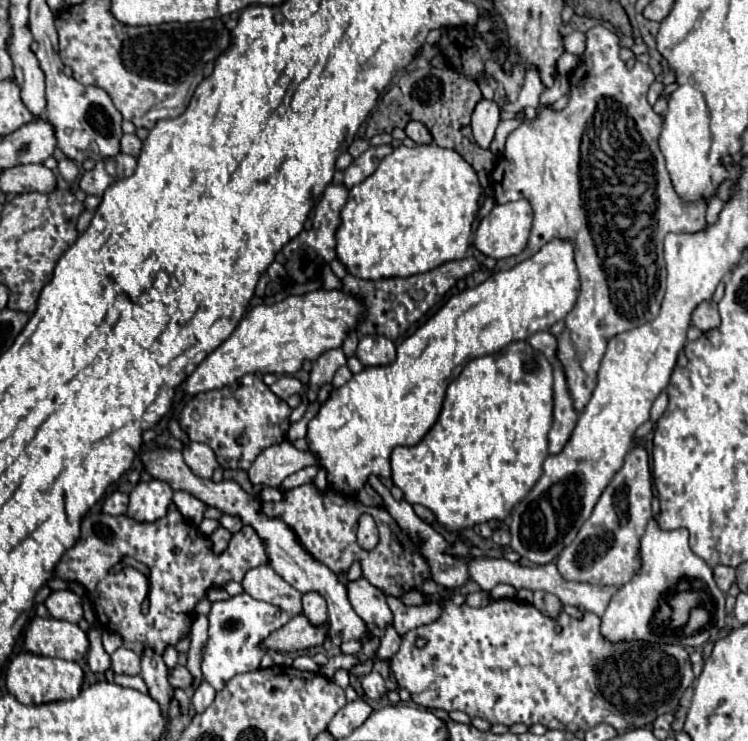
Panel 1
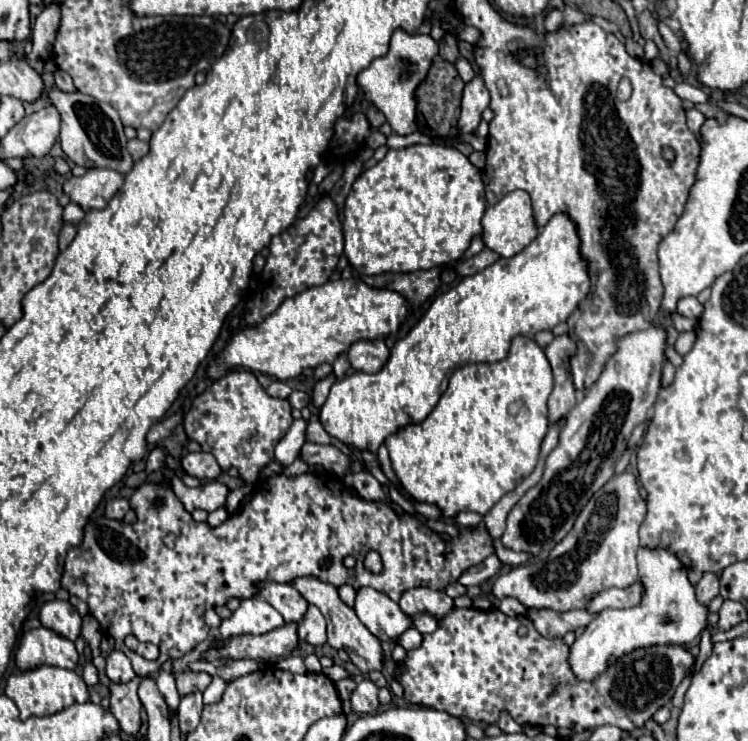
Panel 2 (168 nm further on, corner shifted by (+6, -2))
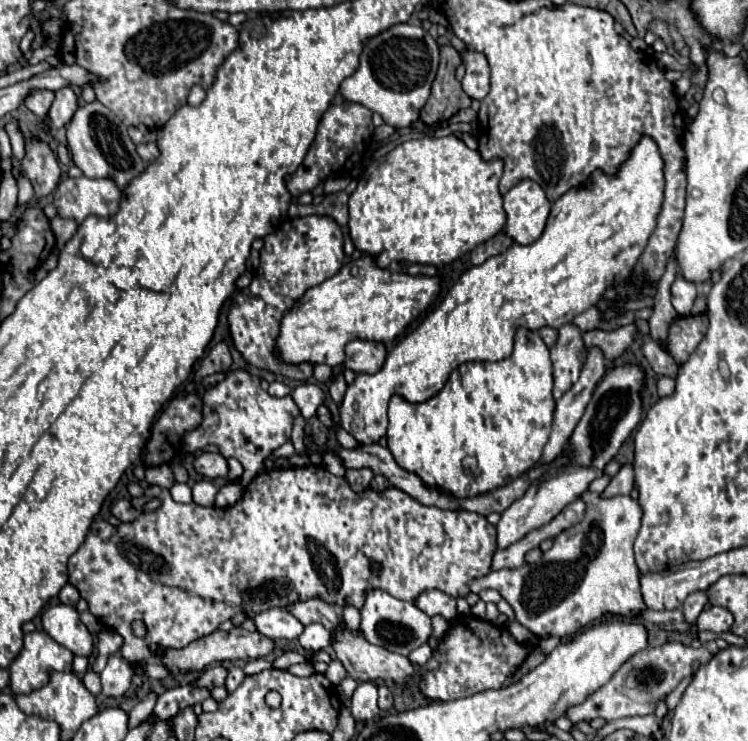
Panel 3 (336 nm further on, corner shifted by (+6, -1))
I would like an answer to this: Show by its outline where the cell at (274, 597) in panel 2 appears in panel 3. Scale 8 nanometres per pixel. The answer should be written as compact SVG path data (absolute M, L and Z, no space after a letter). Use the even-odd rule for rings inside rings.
M308 599L308 601L298 601L294 605L288 607L288 611L300 619L304 625L310 625L310 623L320 623L324 625L330 635L336 633L336 627L340 627L342 621L342 611L340 607L334 607L330 603L324 603L322 599Z

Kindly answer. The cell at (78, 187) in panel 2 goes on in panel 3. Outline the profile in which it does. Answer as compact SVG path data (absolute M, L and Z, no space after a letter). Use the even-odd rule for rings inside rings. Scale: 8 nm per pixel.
M64 179L54 191L54 207L60 217L82 223L88 215L110 219L120 205L120 189L112 179Z

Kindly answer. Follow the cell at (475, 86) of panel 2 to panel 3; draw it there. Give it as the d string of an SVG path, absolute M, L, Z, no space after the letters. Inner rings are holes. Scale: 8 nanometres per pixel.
M456 35L450 39L450 43L460 53L464 67L466 67L466 75L462 79L462 89L472 99L484 99L490 91L490 67L488 67L486 55L468 49L468 45L464 41L460 41Z

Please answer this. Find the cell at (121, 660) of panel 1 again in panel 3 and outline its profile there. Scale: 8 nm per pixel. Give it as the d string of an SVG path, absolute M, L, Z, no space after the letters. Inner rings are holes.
M110 655L106 669L100 673L102 693L108 697L120 697L128 691L132 679L132 667L120 655Z

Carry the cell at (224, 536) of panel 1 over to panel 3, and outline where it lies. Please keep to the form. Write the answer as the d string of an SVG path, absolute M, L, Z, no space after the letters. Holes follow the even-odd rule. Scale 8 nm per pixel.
M232 481L232 483L226 483L224 487L218 489L218 495L216 495L216 507L232 507L240 495L244 493L244 487L240 487L238 481Z

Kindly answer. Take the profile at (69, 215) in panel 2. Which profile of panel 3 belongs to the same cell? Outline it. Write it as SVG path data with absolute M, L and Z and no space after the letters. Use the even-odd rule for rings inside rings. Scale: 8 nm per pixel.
M54 217L54 219L50 221L50 227L52 227L54 237L56 237L56 247L62 249L64 243L66 243L68 239L72 239L72 235L76 233L76 227L78 227L78 225L76 225L76 221L72 221L72 219Z

